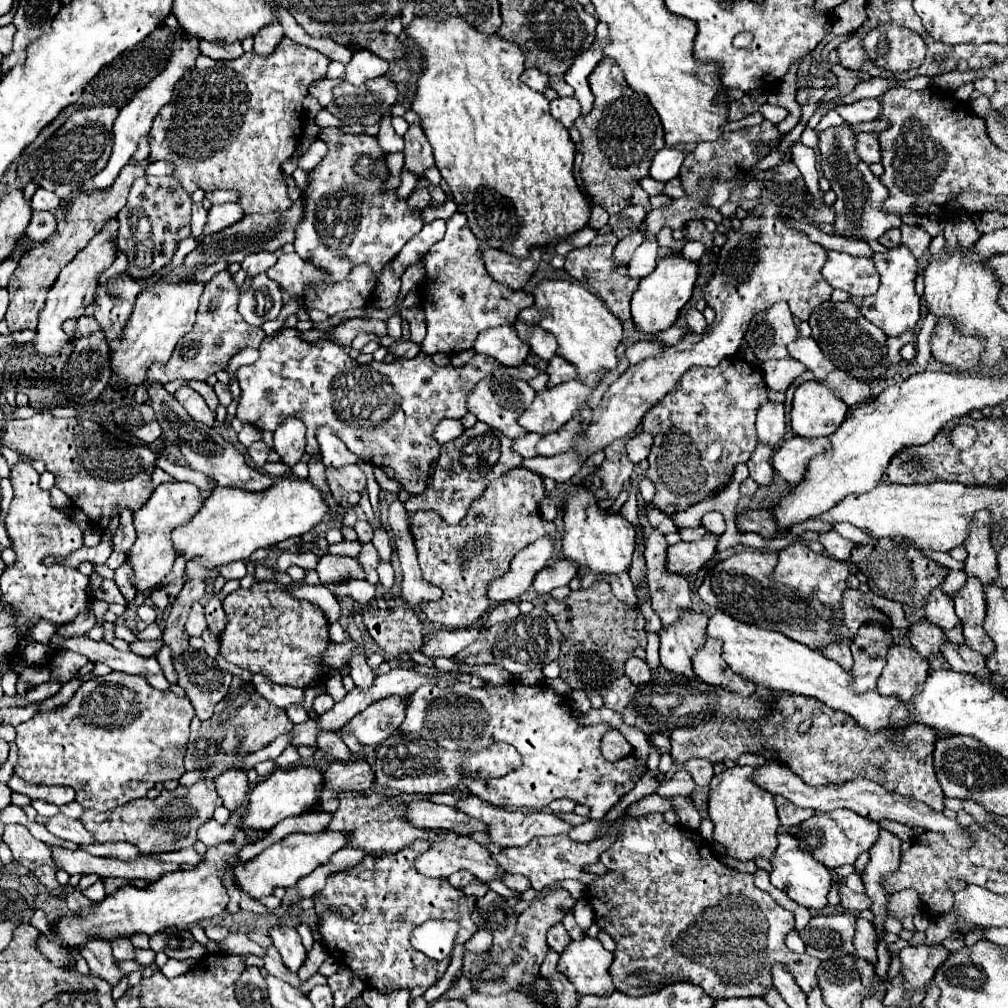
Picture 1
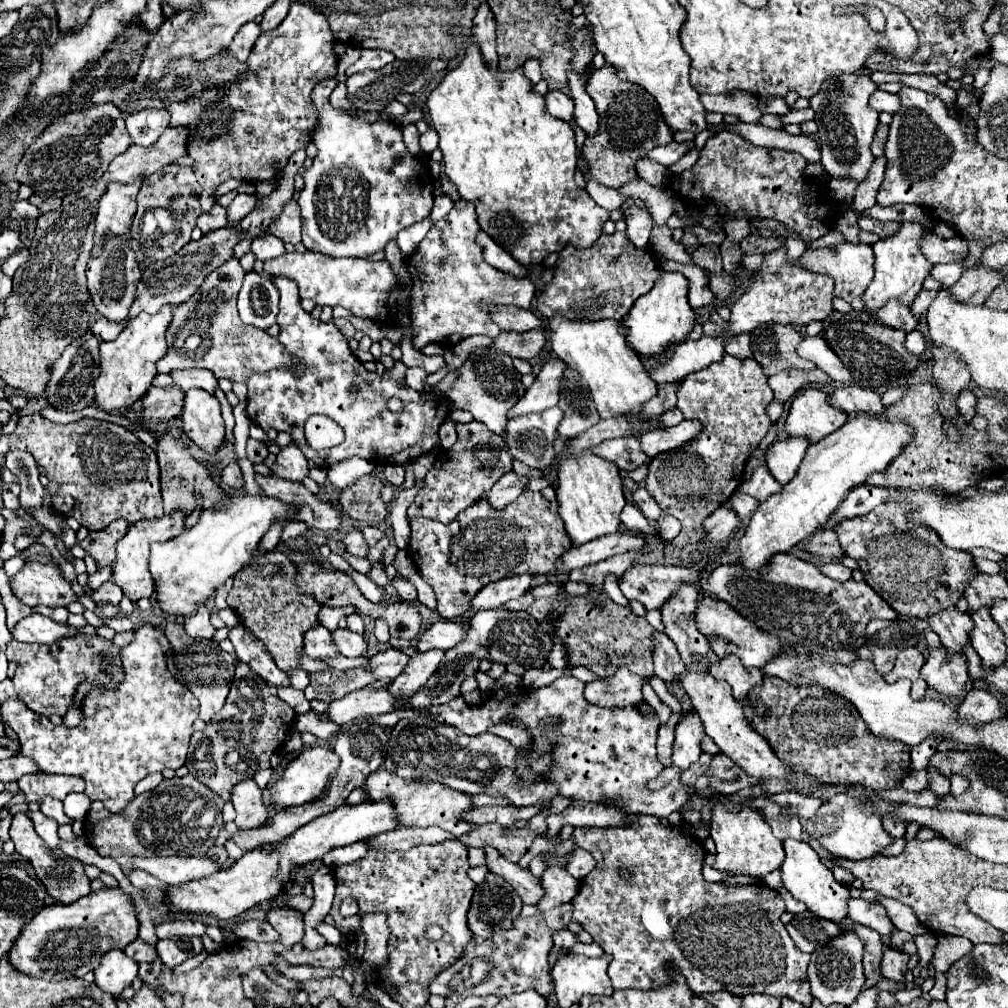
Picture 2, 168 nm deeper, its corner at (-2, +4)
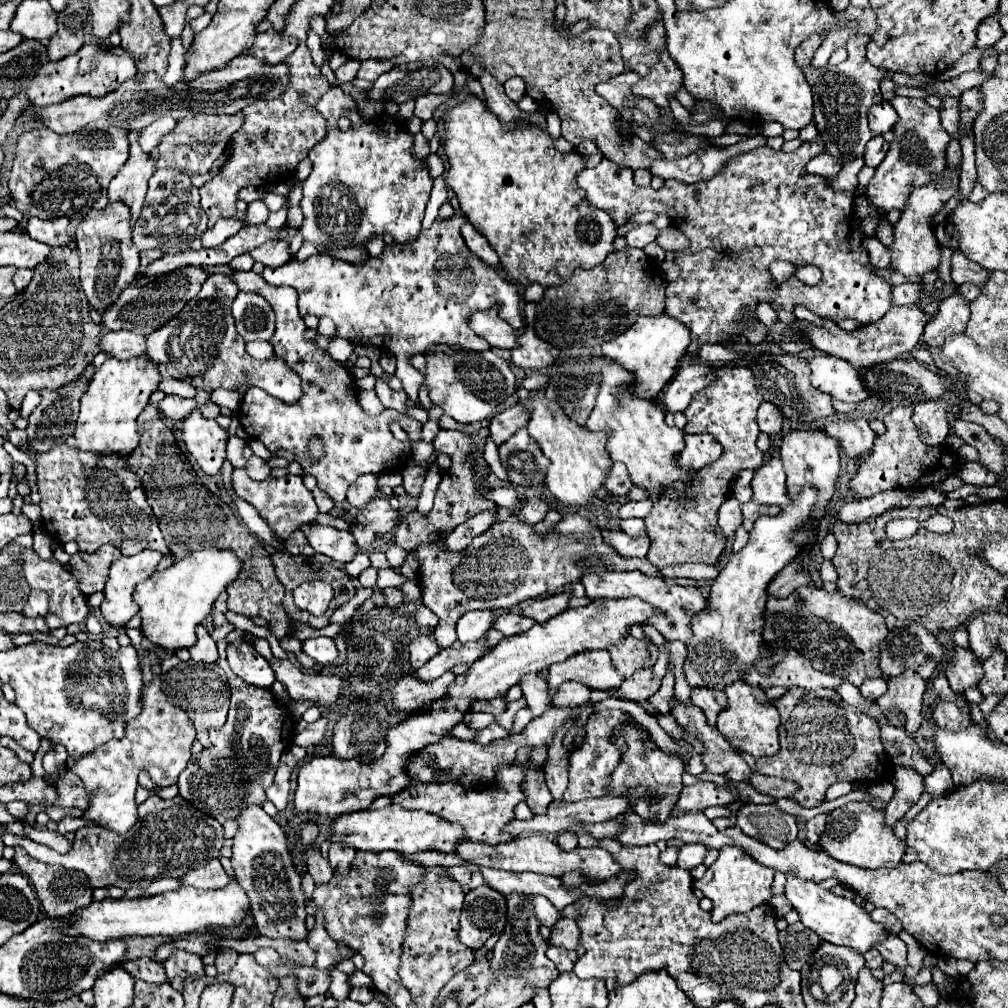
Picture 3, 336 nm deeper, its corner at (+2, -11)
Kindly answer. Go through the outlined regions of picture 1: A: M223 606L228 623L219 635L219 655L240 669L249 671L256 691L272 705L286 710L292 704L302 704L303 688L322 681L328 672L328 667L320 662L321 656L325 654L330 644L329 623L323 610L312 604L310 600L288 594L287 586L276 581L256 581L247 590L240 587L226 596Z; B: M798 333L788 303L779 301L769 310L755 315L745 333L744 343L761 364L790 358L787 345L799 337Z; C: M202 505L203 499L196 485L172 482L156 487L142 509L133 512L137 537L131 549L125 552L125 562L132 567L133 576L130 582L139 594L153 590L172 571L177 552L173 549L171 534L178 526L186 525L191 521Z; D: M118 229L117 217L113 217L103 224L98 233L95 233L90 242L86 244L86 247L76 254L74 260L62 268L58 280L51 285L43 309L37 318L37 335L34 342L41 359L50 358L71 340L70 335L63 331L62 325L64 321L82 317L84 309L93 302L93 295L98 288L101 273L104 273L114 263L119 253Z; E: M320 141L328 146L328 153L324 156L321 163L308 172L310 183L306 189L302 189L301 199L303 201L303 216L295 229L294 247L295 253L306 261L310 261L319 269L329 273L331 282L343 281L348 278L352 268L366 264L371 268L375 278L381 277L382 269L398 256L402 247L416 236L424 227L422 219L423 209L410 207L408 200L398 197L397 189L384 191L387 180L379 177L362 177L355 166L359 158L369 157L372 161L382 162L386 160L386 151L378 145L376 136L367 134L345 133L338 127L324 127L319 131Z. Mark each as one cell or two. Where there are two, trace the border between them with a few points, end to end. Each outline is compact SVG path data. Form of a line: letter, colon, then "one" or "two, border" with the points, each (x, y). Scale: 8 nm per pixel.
A: two, border (252, 674), (261, 672), (273, 682), (302, 688)
B: one
C: one
D: one
E: one

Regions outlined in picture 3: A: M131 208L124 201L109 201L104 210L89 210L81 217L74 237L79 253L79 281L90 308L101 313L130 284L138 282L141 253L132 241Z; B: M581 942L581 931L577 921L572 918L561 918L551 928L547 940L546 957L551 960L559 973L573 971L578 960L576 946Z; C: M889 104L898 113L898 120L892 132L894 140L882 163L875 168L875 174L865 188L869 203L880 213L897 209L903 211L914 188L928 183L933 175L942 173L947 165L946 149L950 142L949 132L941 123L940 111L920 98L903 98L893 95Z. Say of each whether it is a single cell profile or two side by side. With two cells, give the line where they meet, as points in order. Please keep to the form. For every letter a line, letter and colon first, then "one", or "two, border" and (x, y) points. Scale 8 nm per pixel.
A: one
B: two, border (548, 944), (552, 943), (574, 950)
C: one

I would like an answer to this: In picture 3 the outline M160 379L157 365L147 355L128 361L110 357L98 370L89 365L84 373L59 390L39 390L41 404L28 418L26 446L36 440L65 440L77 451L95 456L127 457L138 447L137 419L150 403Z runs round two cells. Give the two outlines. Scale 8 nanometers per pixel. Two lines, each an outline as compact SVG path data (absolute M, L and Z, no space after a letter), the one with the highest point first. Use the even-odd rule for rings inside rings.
M147 355L128 361L108 358L98 370L95 369L88 389L80 399L76 427L68 440L69 445L95 456L129 456L140 441L137 419L150 403L150 396L158 389L160 379L157 365Z
M93 365L87 366L79 377L75 380L69 381L65 386L59 390L39 390L41 393L41 404L33 410L28 418L28 443L30 446L36 440L56 440L56 442L64 442L71 439L73 431L76 427L77 416L80 409L80 399L84 392L88 389L90 378L93 377L95 368Z

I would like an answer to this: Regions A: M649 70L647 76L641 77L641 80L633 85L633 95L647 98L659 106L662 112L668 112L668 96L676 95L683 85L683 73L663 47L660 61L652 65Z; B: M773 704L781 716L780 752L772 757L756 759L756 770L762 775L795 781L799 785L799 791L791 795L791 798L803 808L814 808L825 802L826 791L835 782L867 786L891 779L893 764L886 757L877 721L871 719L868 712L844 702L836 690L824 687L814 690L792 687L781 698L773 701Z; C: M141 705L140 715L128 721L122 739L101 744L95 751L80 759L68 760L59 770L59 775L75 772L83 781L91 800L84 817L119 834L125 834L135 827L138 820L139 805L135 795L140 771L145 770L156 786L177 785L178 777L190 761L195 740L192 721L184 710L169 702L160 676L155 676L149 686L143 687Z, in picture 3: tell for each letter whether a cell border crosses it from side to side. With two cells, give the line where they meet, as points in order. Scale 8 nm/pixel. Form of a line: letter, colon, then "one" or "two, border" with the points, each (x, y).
A: one
B: one
C: one

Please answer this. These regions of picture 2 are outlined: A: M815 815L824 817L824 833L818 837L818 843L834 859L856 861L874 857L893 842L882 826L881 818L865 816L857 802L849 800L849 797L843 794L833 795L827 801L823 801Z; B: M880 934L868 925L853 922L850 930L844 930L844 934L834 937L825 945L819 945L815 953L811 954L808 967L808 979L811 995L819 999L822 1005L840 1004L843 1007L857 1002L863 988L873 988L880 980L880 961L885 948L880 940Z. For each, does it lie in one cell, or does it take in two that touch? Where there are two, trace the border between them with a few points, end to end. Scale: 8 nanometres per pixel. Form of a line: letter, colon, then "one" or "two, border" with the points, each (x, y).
A: one
B: two, border (850, 930), (863, 945), (862, 970), (866, 980), (863, 987)

